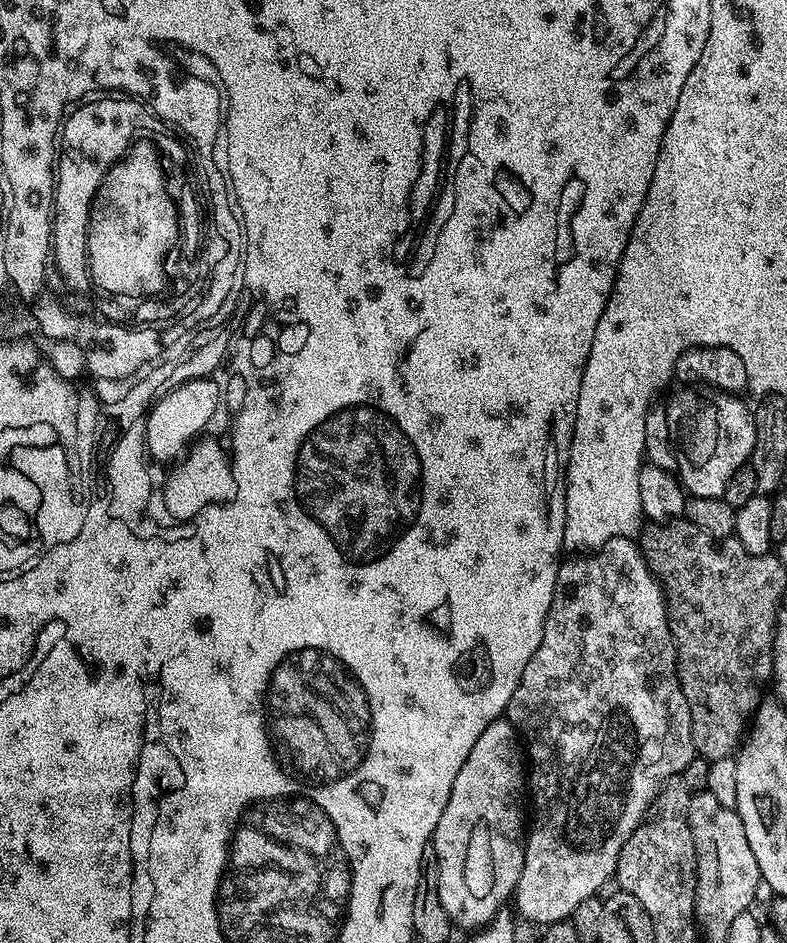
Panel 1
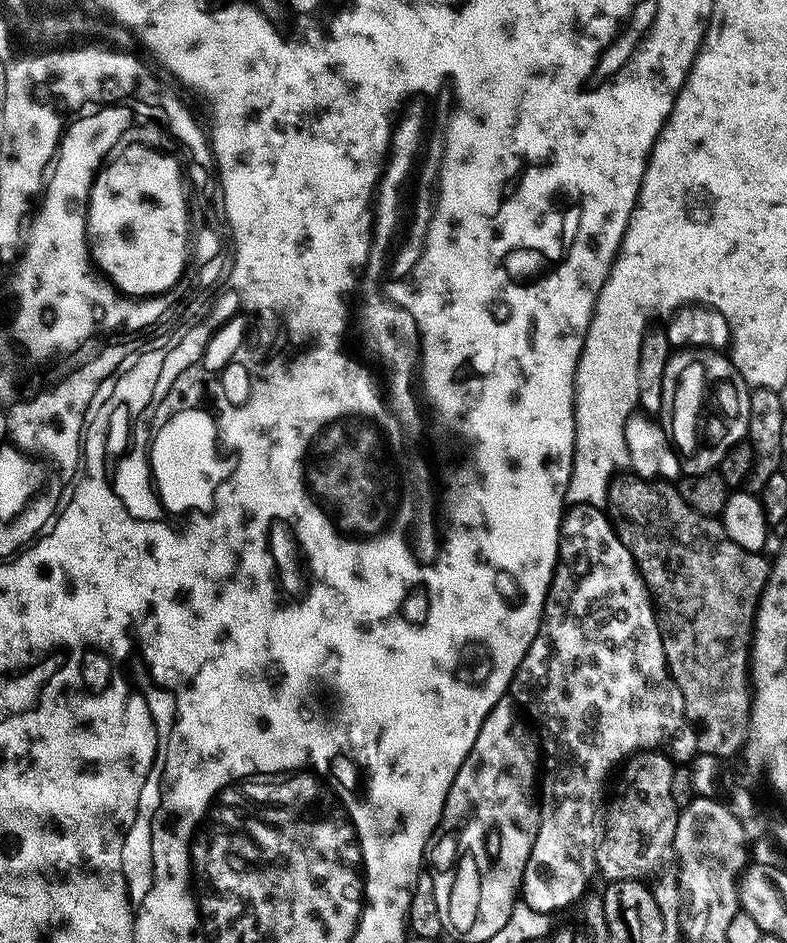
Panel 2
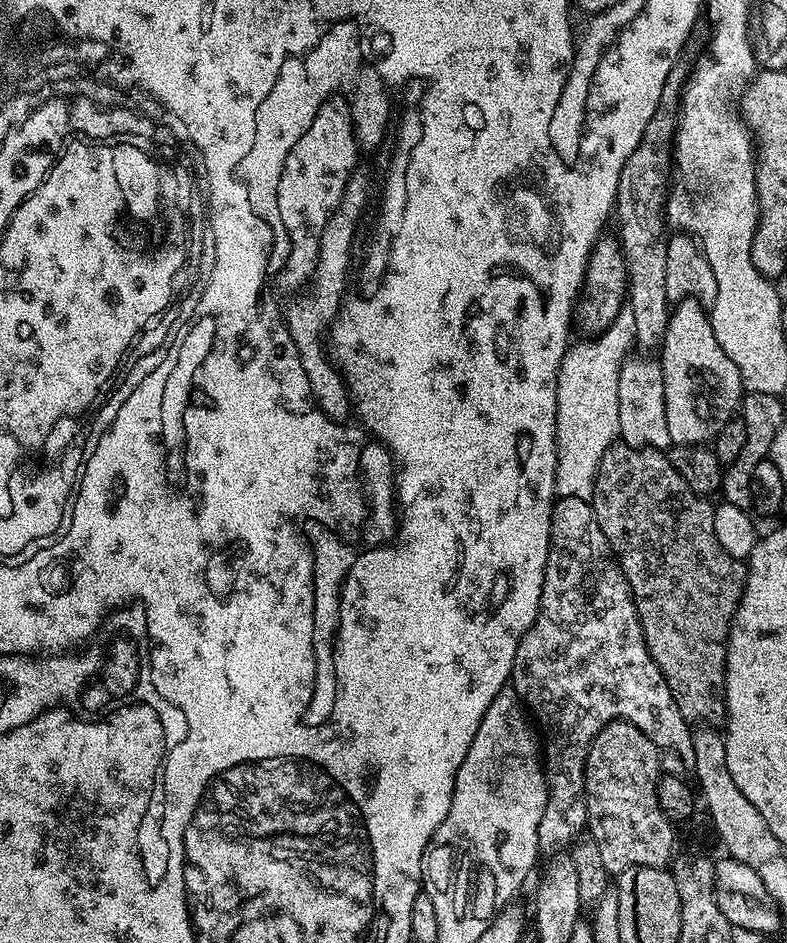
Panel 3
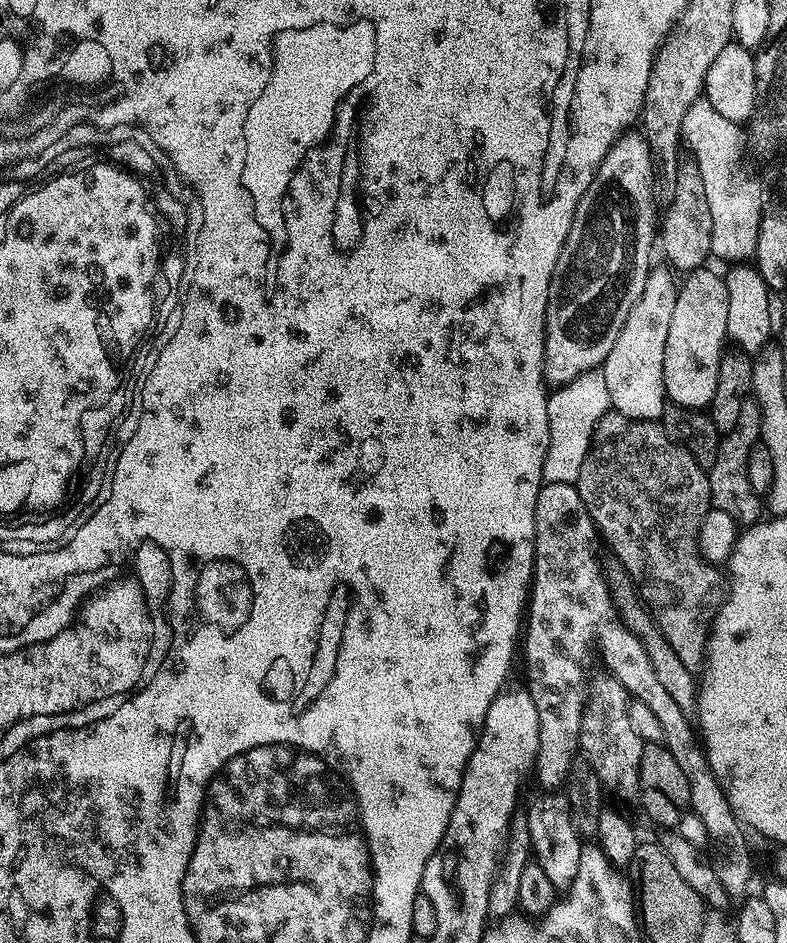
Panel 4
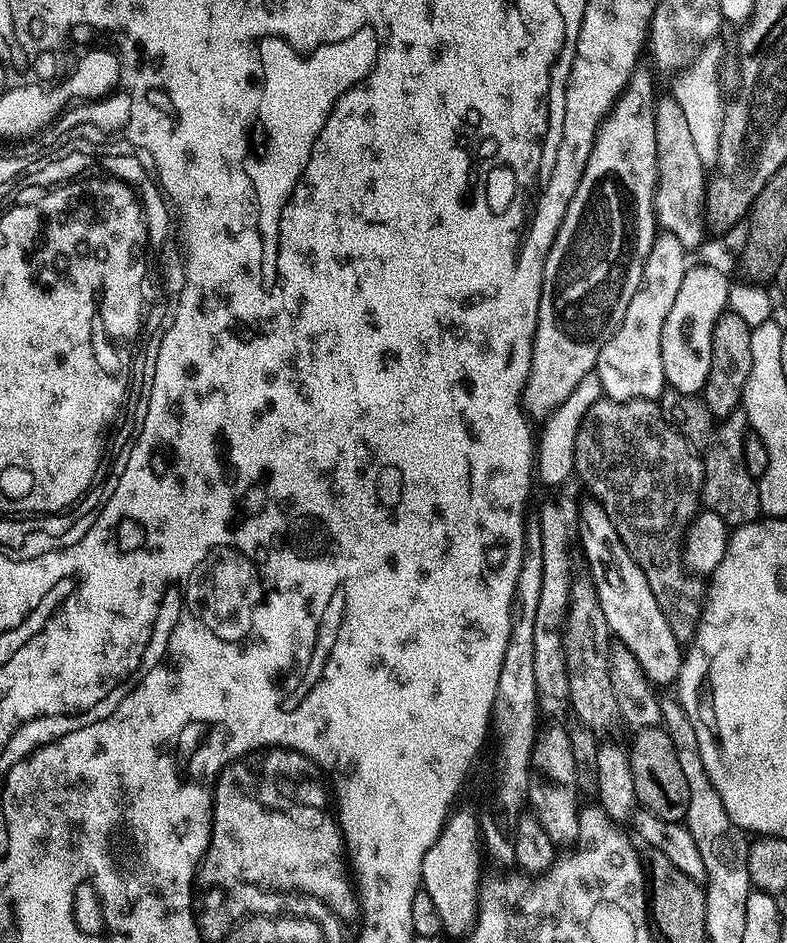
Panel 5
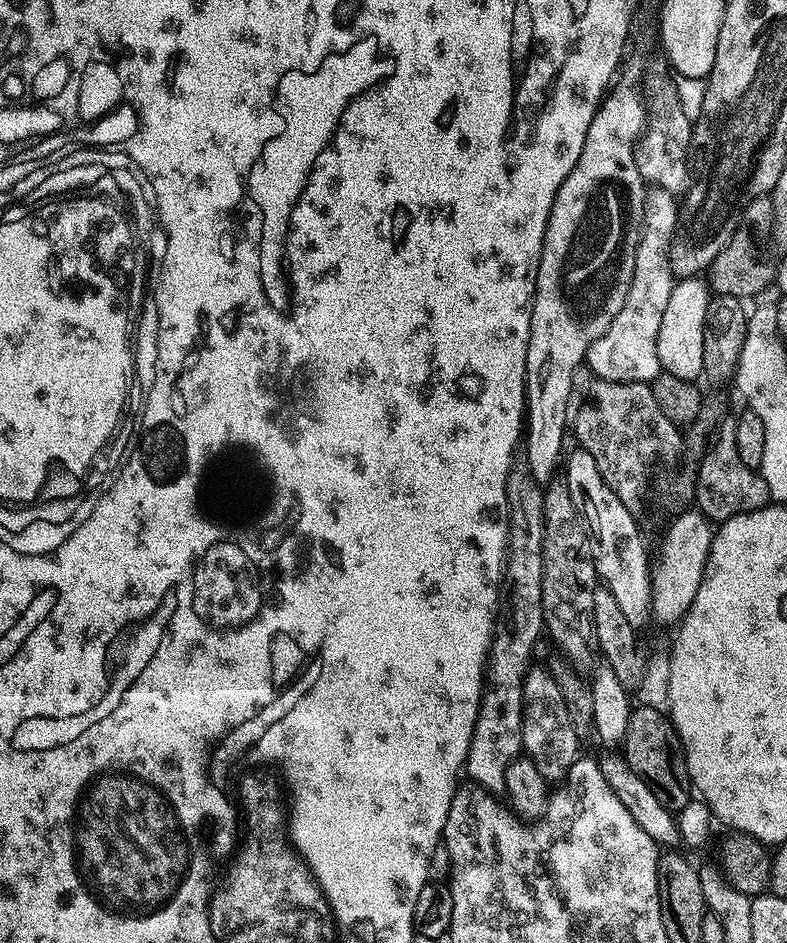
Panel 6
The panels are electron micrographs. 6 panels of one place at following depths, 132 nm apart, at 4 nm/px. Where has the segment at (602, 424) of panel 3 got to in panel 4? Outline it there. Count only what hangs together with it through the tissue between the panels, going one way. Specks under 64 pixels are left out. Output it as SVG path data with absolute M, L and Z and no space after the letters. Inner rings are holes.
M600 370L583 372L569 384L559 385L548 398L548 429L550 442L544 463L544 483L575 484L582 462L592 445L592 435L598 422L612 408L610 392Z

